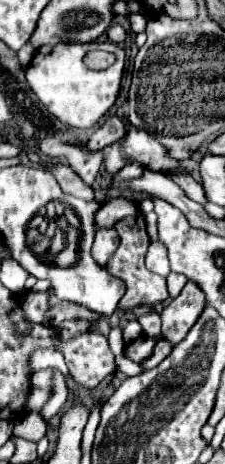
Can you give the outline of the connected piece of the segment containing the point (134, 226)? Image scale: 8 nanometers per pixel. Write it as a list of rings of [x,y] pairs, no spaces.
[[[137,213],[135,217],[125,217],[123,221],[119,221],[115,225],[119,237],[121,237],[121,245],[119,249],[115,251],[115,255],[111,257],[111,261],[107,263],[107,269],[111,271],[111,275],[119,277],[125,281],[127,285],[127,293],[125,297],[121,299],[121,305],[123,309],[133,309],[133,307],[139,307],[139,305],[157,305],[157,303],[165,303],[169,299],[169,293],[167,293],[167,285],[165,285],[165,279],[147,271],[145,267],[145,251],[149,247],[149,235],[147,235],[147,229],[145,229],[145,219],[141,213]]]

